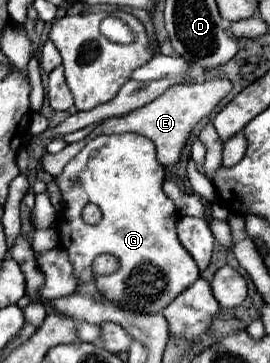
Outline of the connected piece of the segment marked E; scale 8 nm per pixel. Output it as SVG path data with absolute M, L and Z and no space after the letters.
M213 79L213 81L203 81L203 83L181 83L181 85L173 85L169 87L161 97L157 97L155 101L147 103L145 107L139 107L137 111L131 111L123 117L113 117L113 119L105 119L101 121L85 139L77 141L77 143L71 143L67 145L63 151L59 151L57 155L51 155L51 153L45 153L43 155L43 167L47 173L51 173L53 177L57 177L63 167L91 141L95 139L97 135L111 135L111 133L139 133L139 135L145 135L149 137L155 147L157 147L157 159L161 165L165 167L173 167L179 157L181 157L181 149L191 133L191 129L203 119L207 117L215 105L231 91L231 81L229 79Z

